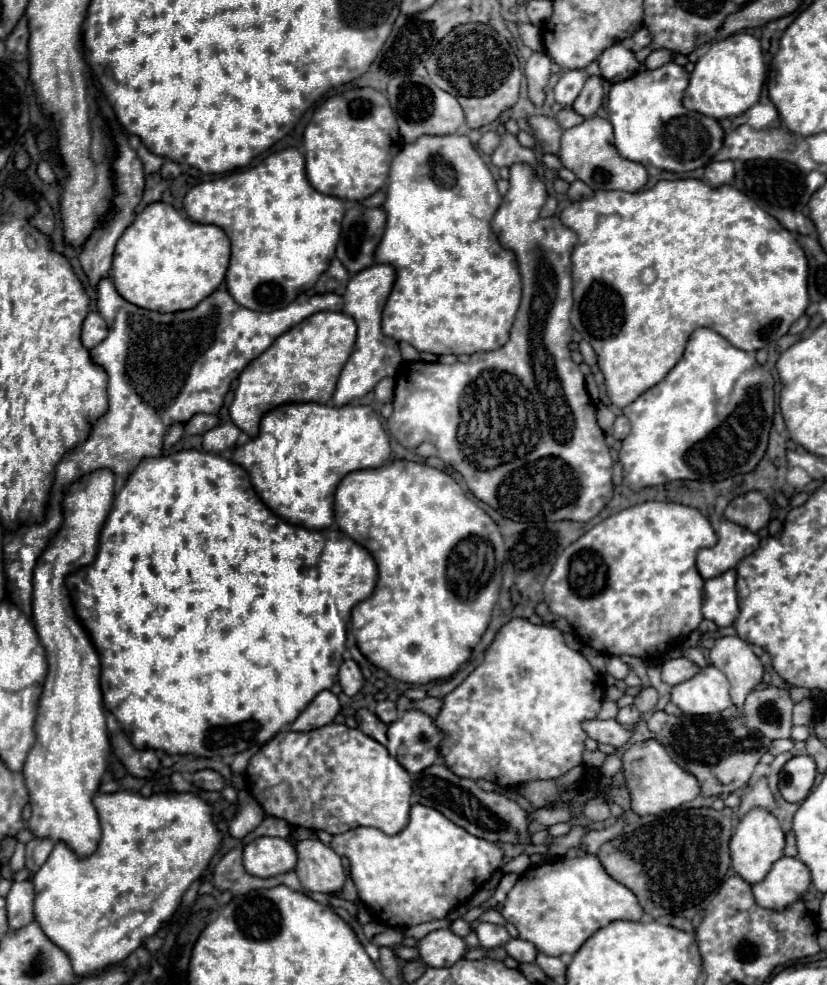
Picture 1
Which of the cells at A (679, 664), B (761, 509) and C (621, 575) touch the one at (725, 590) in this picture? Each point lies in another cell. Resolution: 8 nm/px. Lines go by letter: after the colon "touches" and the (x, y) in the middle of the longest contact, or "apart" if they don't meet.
A: apart
B: apart
C: touches (702, 600)

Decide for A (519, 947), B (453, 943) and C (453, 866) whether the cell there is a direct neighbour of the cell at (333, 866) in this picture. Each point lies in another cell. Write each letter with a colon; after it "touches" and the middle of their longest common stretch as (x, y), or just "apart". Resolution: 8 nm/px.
A: apart
B: apart
C: touches (334, 851)

